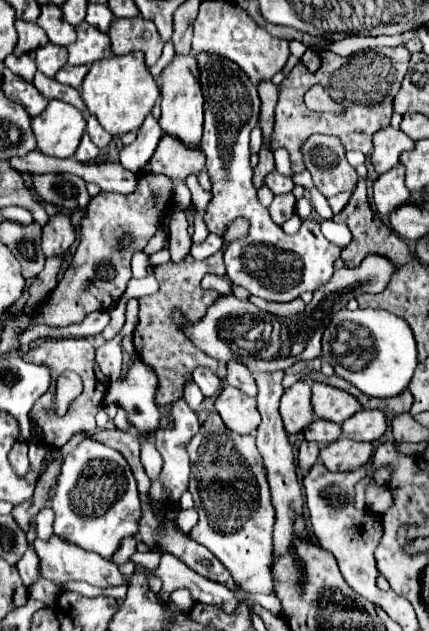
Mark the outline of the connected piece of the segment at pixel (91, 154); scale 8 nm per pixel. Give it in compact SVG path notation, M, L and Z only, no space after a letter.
M85 133L79 147L77 147L77 151L75 151L75 159L81 161L81 163L91 163L97 157L97 153L99 153L99 149L91 143L91 139Z

